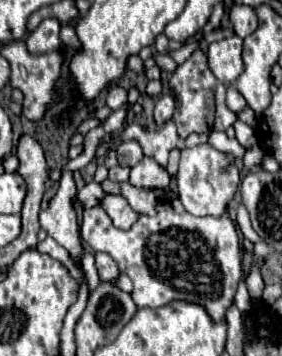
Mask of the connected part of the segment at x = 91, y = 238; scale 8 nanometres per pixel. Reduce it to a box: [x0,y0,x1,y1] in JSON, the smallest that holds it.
[81,199,241,321]

